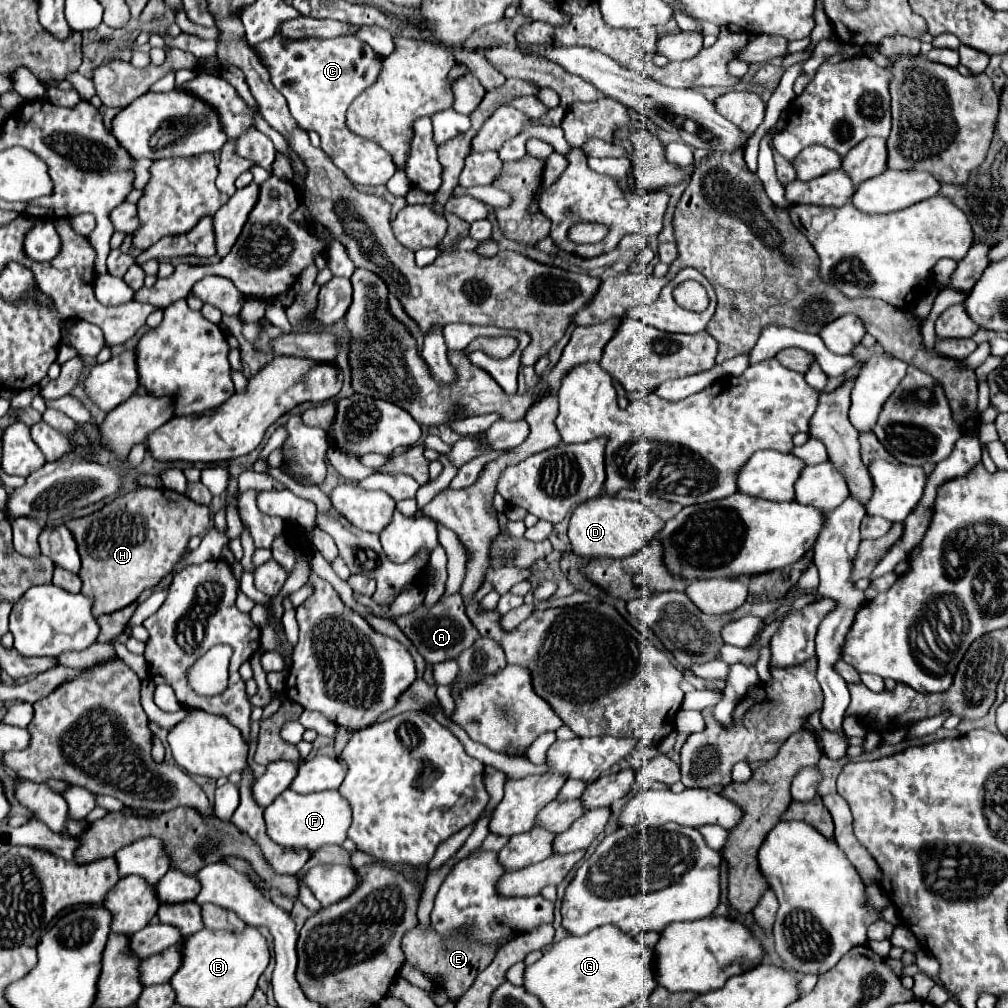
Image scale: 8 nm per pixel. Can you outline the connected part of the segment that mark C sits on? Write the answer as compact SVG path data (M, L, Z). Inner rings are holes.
M276 34L272 40L256 44L260 58L264 58L272 84L282 92L288 100L288 108L292 118L304 130L314 130L322 138L322 150L330 156L330 160L348 176L356 186L380 186L390 180L396 166L390 154L378 146L376 142L354 134L346 126L346 110L352 100L364 92L378 76L380 62L376 60L376 52L354 36L342 38L306 38L306 40L290 40L290 44L282 46L282 36Z

